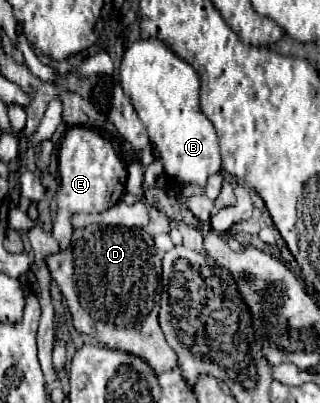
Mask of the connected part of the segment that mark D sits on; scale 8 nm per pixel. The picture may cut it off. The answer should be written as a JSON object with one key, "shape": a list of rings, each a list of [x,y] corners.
{"shape":[[[90,224],[74,230],[70,248],[48,258],[54,282],[70,308],[74,328],[92,336],[106,348],[124,350],[144,358],[156,374],[176,368],[178,356],[160,332],[158,312],[162,294],[162,256],[142,228],[116,228]]]}

